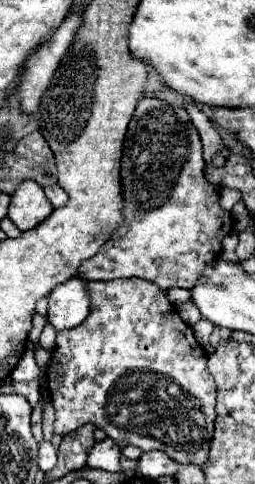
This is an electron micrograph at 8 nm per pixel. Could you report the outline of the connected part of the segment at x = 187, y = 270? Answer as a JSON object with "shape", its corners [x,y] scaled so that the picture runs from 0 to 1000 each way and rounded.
{"shape":[[[561,200],[506,254],[475,329],[490,465],[388,527],[318,548],[302,572],[341,581],[553,572],[631,597],[757,597],[804,548],[859,531],[875,490],[914,477],[914,444],[867,432],[859,386],[804,370],[796,341],[788,287],[733,229]]]}

